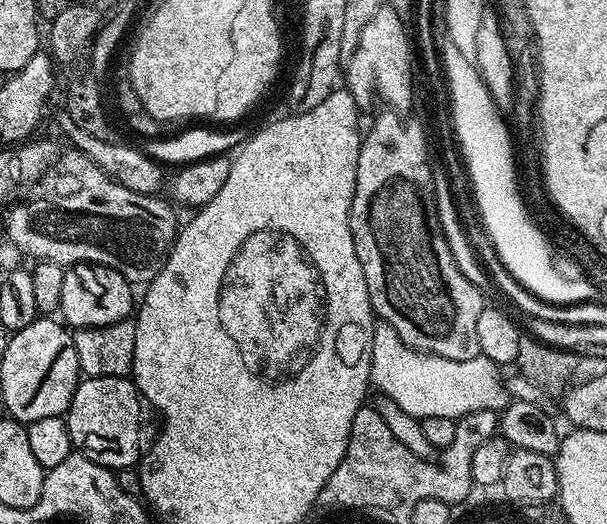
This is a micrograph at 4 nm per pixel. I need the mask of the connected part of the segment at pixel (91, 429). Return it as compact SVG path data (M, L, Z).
M81 378L66 412L73 448L90 461L109 469L135 468L142 459L140 403L142 396L131 378Z

